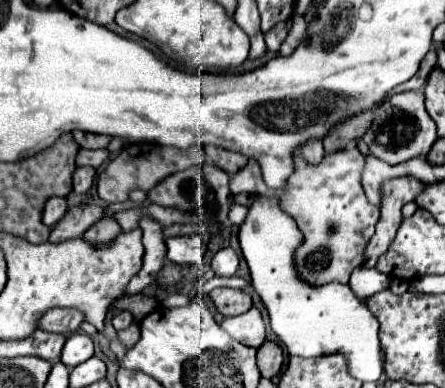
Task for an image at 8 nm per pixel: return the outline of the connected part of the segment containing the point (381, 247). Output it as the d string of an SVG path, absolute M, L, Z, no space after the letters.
M404 176L404 178L392 178L386 180L380 188L382 198L380 198L380 220L376 224L376 234L370 238L366 250L364 250L364 266L374 268L378 258L388 250L390 242L394 240L400 222L402 222L402 214L400 208L406 202L412 202L414 196L426 188L426 184L422 184L420 180L412 178L412 176Z

